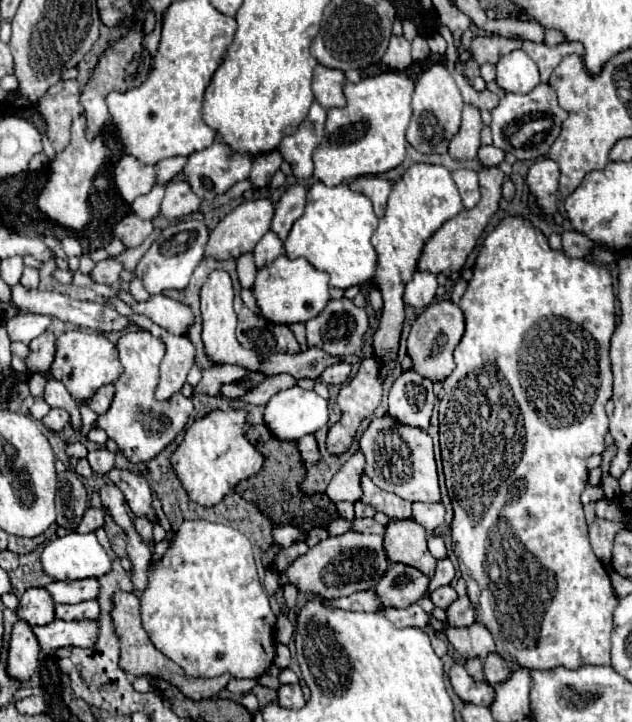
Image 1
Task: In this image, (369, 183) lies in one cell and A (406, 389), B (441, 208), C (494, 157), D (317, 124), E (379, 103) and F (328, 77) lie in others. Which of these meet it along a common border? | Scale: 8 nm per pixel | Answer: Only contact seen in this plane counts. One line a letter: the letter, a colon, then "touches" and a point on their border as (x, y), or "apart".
A: apart
B: touches (387, 201)
C: apart
D: apart
E: touches (364, 175)
F: apart

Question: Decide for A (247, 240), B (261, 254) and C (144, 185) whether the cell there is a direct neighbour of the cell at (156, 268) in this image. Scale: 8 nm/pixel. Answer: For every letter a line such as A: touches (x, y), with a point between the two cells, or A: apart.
A: touches (207, 241)
B: apart
C: apart

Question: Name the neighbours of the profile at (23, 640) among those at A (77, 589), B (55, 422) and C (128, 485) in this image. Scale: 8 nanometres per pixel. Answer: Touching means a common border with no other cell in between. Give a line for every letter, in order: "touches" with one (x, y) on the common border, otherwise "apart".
A: apart
B: apart
C: apart

